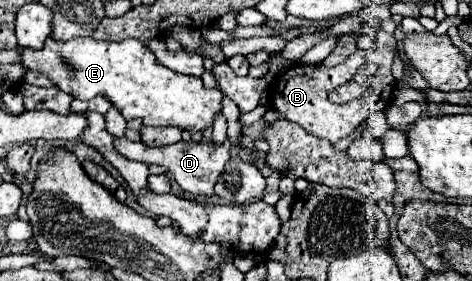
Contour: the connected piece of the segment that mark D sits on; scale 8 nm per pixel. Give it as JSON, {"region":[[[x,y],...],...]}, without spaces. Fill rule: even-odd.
{"region":[[[116,138],[114,146],[130,160],[142,162],[142,164],[156,164],[166,168],[166,172],[178,182],[182,190],[188,190],[190,194],[198,196],[212,196],[214,194],[214,184],[216,178],[224,172],[224,164],[230,162],[232,158],[232,140],[226,138],[222,144],[214,142],[176,142],[172,146],[160,146],[160,148],[150,148],[142,142],[130,142],[128,138]]]}

